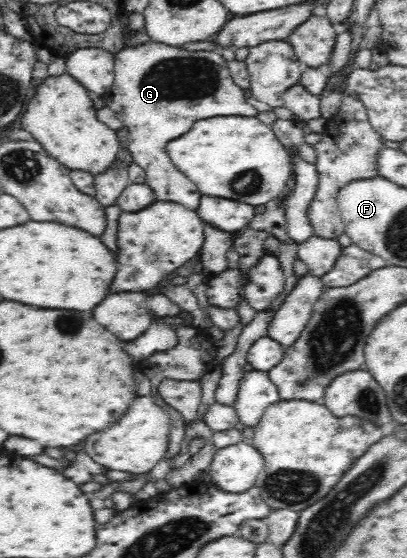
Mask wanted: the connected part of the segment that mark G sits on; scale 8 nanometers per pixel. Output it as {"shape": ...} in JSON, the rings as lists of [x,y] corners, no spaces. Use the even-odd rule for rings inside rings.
{"shape":[[[147,42],[135,48],[123,48],[114,54],[114,83],[106,100],[107,106],[115,112],[115,116],[127,128],[127,150],[132,160],[135,156],[155,152],[159,146],[163,148],[169,140],[180,137],[187,130],[191,130],[193,122],[211,116],[245,116],[255,117],[257,109],[247,103],[244,88],[240,87],[231,77],[228,61],[219,50],[183,50],[178,46],[162,42]]]}

